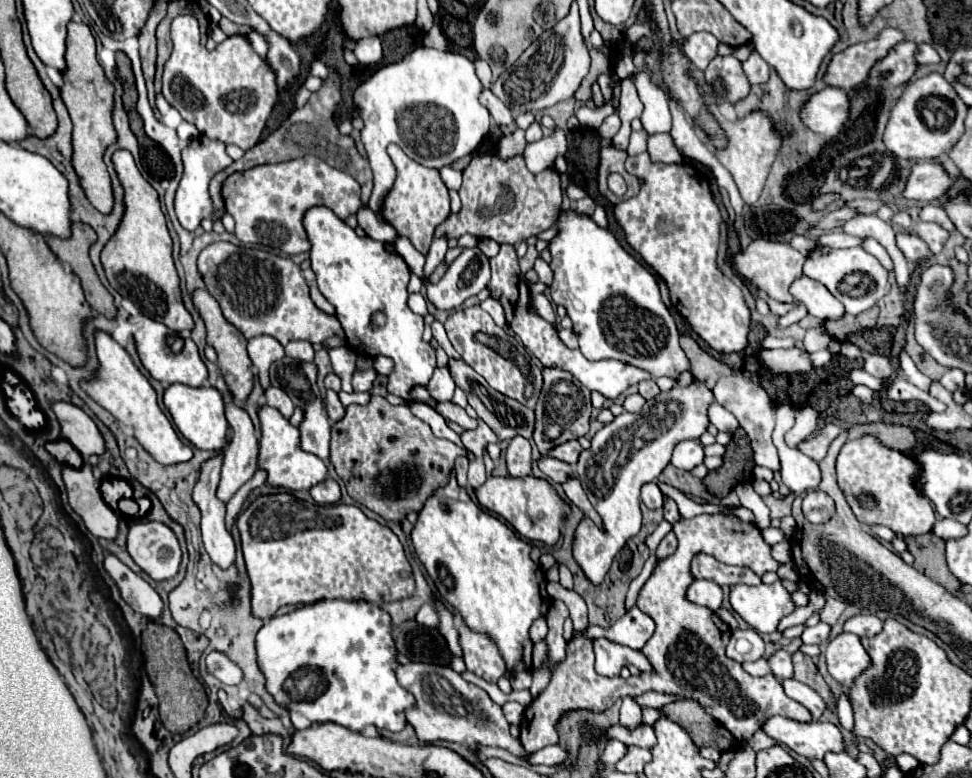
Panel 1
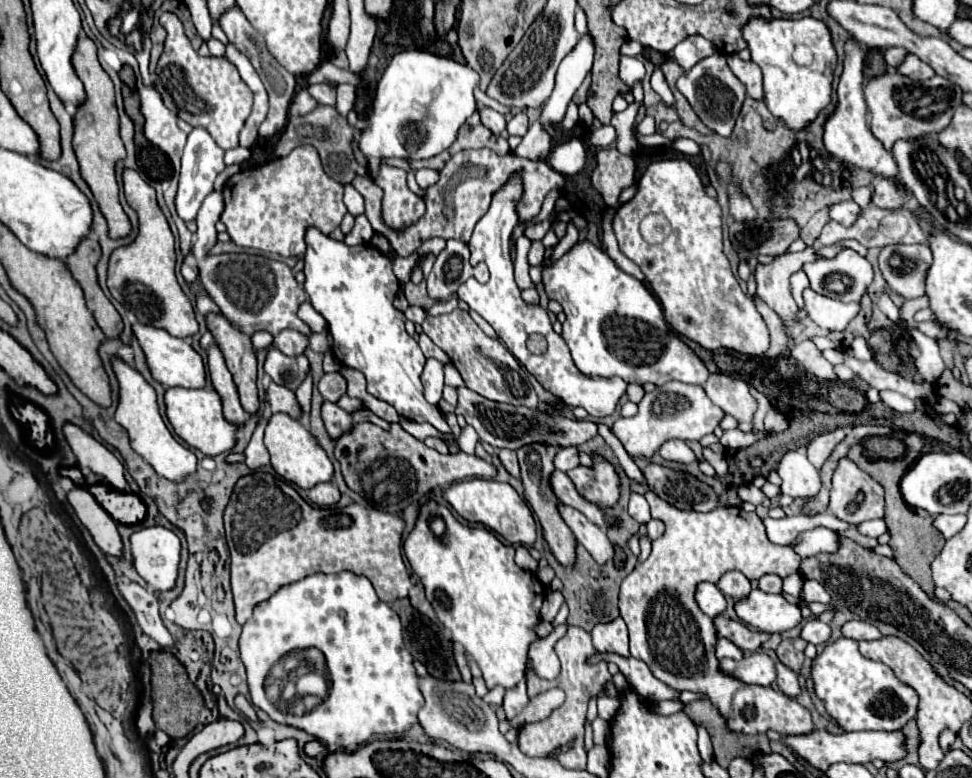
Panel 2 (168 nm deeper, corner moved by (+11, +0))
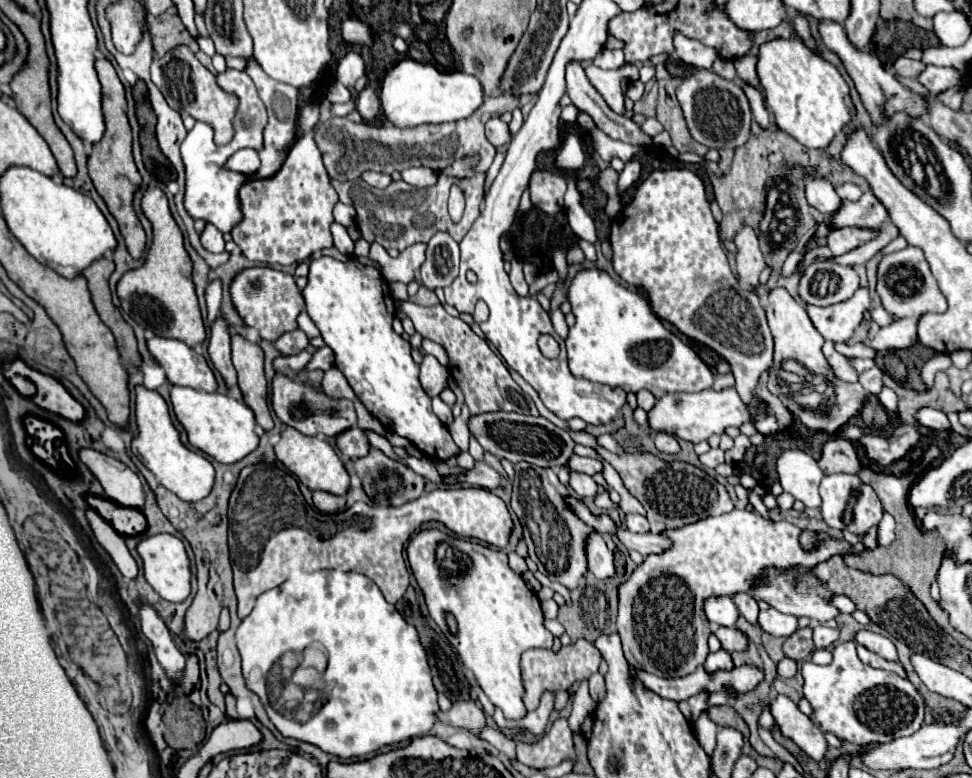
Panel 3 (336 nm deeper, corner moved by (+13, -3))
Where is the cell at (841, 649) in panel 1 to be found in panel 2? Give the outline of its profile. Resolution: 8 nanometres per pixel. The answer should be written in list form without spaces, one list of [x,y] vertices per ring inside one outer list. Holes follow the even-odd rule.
[[[840,637],[828,643],[814,659],[810,673],[814,693],[824,703],[826,713],[844,731],[898,731],[916,717],[918,693],[902,683],[888,665],[862,657],[854,639]]]

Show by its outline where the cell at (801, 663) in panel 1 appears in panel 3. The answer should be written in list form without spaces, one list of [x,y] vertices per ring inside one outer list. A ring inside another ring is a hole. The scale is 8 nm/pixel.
[[[798,628],[790,638],[786,638],[782,652],[786,658],[792,658],[796,662],[808,658],[814,652],[814,644],[812,644],[812,628]]]

